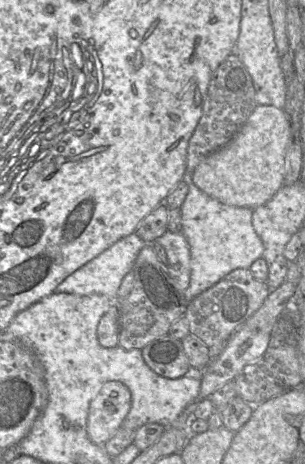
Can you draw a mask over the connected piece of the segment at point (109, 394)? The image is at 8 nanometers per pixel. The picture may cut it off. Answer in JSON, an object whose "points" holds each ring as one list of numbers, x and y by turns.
{"points":[[119,381,105,383,89,408,89,439,97,445,104,446,120,429,130,408,130,390]]}

